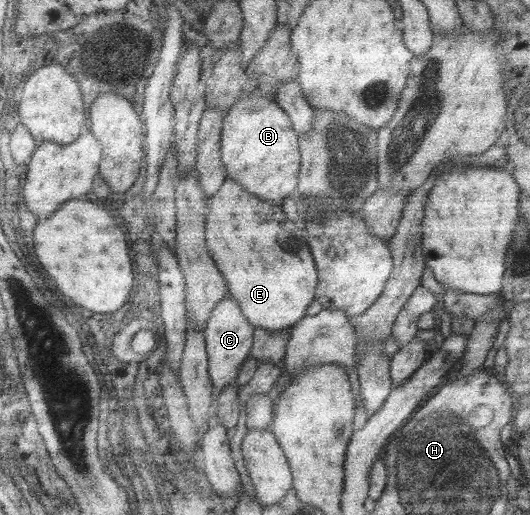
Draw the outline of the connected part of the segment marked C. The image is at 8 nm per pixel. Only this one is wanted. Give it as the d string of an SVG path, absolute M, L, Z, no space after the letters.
M223 296L215 307L209 312L209 318L203 328L204 350L206 351L206 370L208 379L212 384L212 392L216 395L225 387L236 387L236 374L241 368L241 362L250 357L253 327L231 297Z

